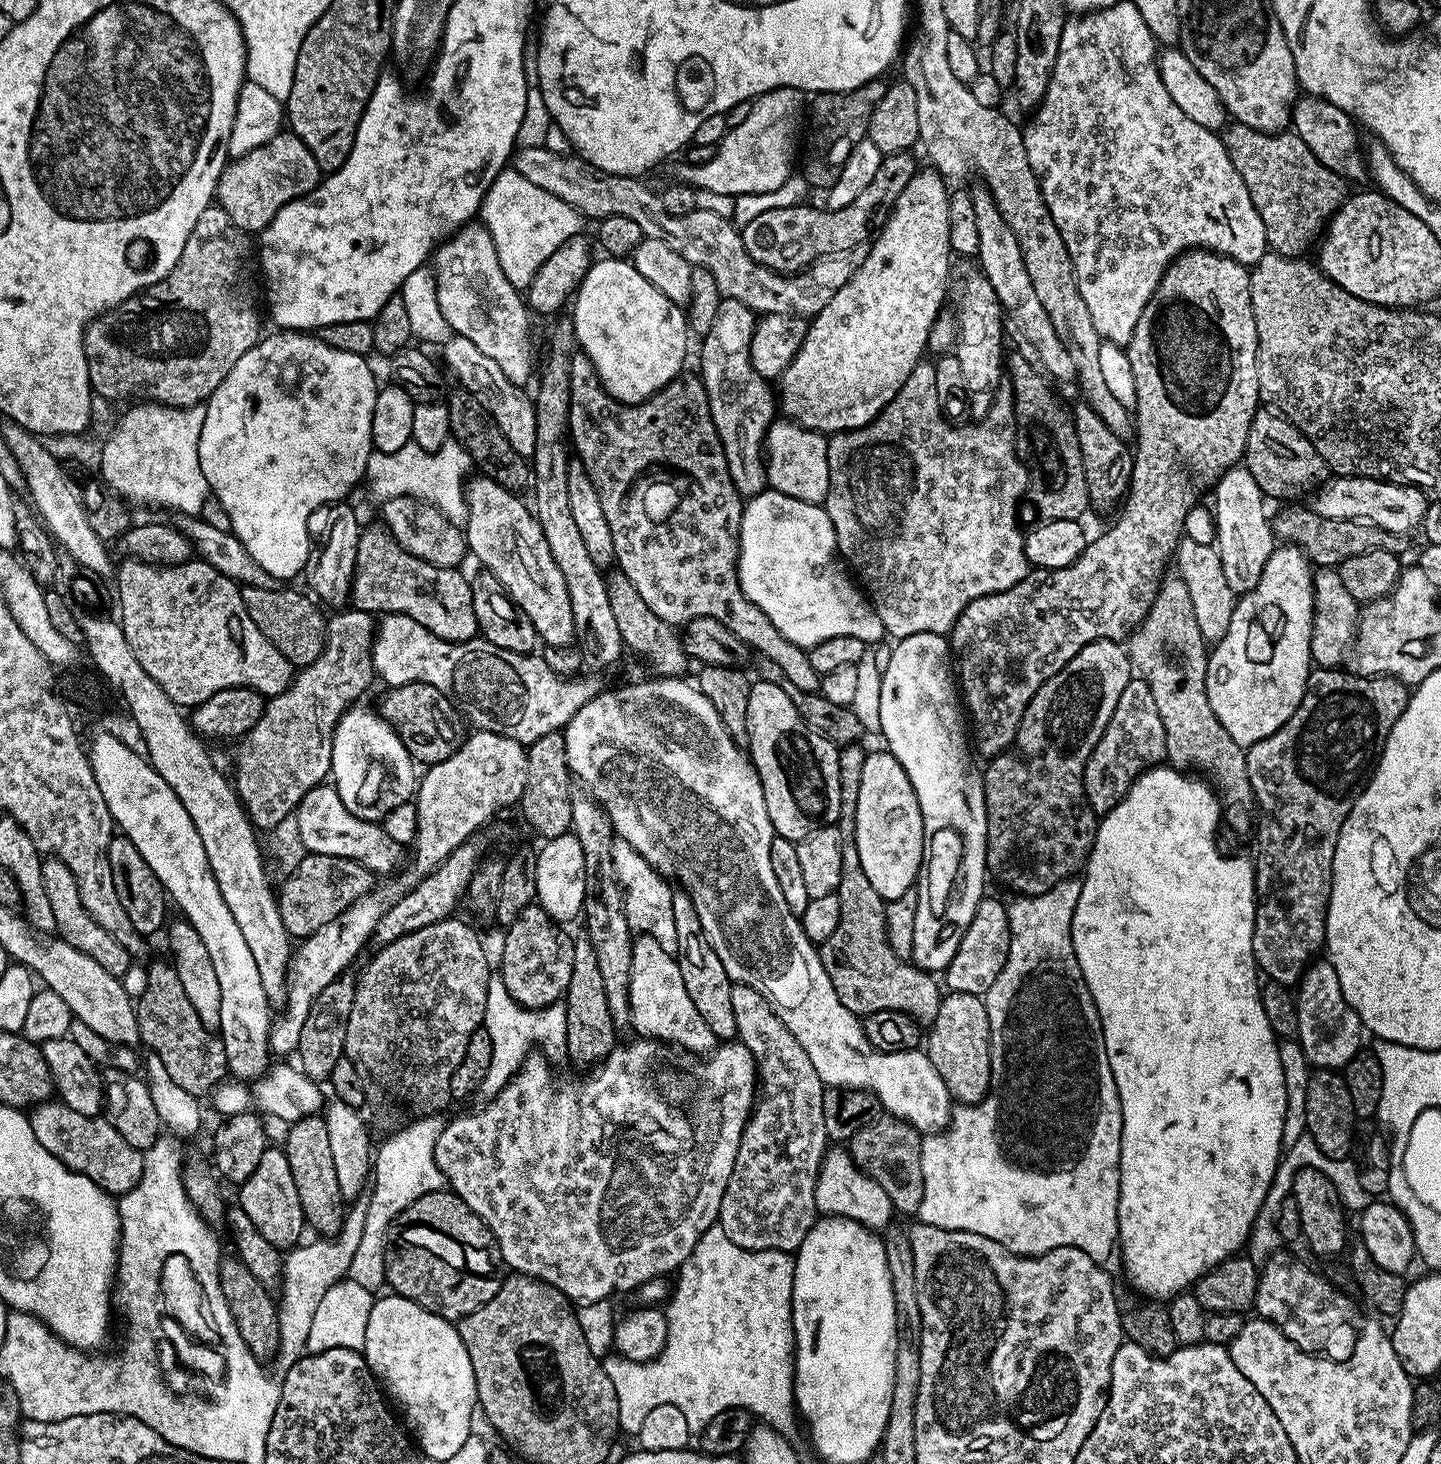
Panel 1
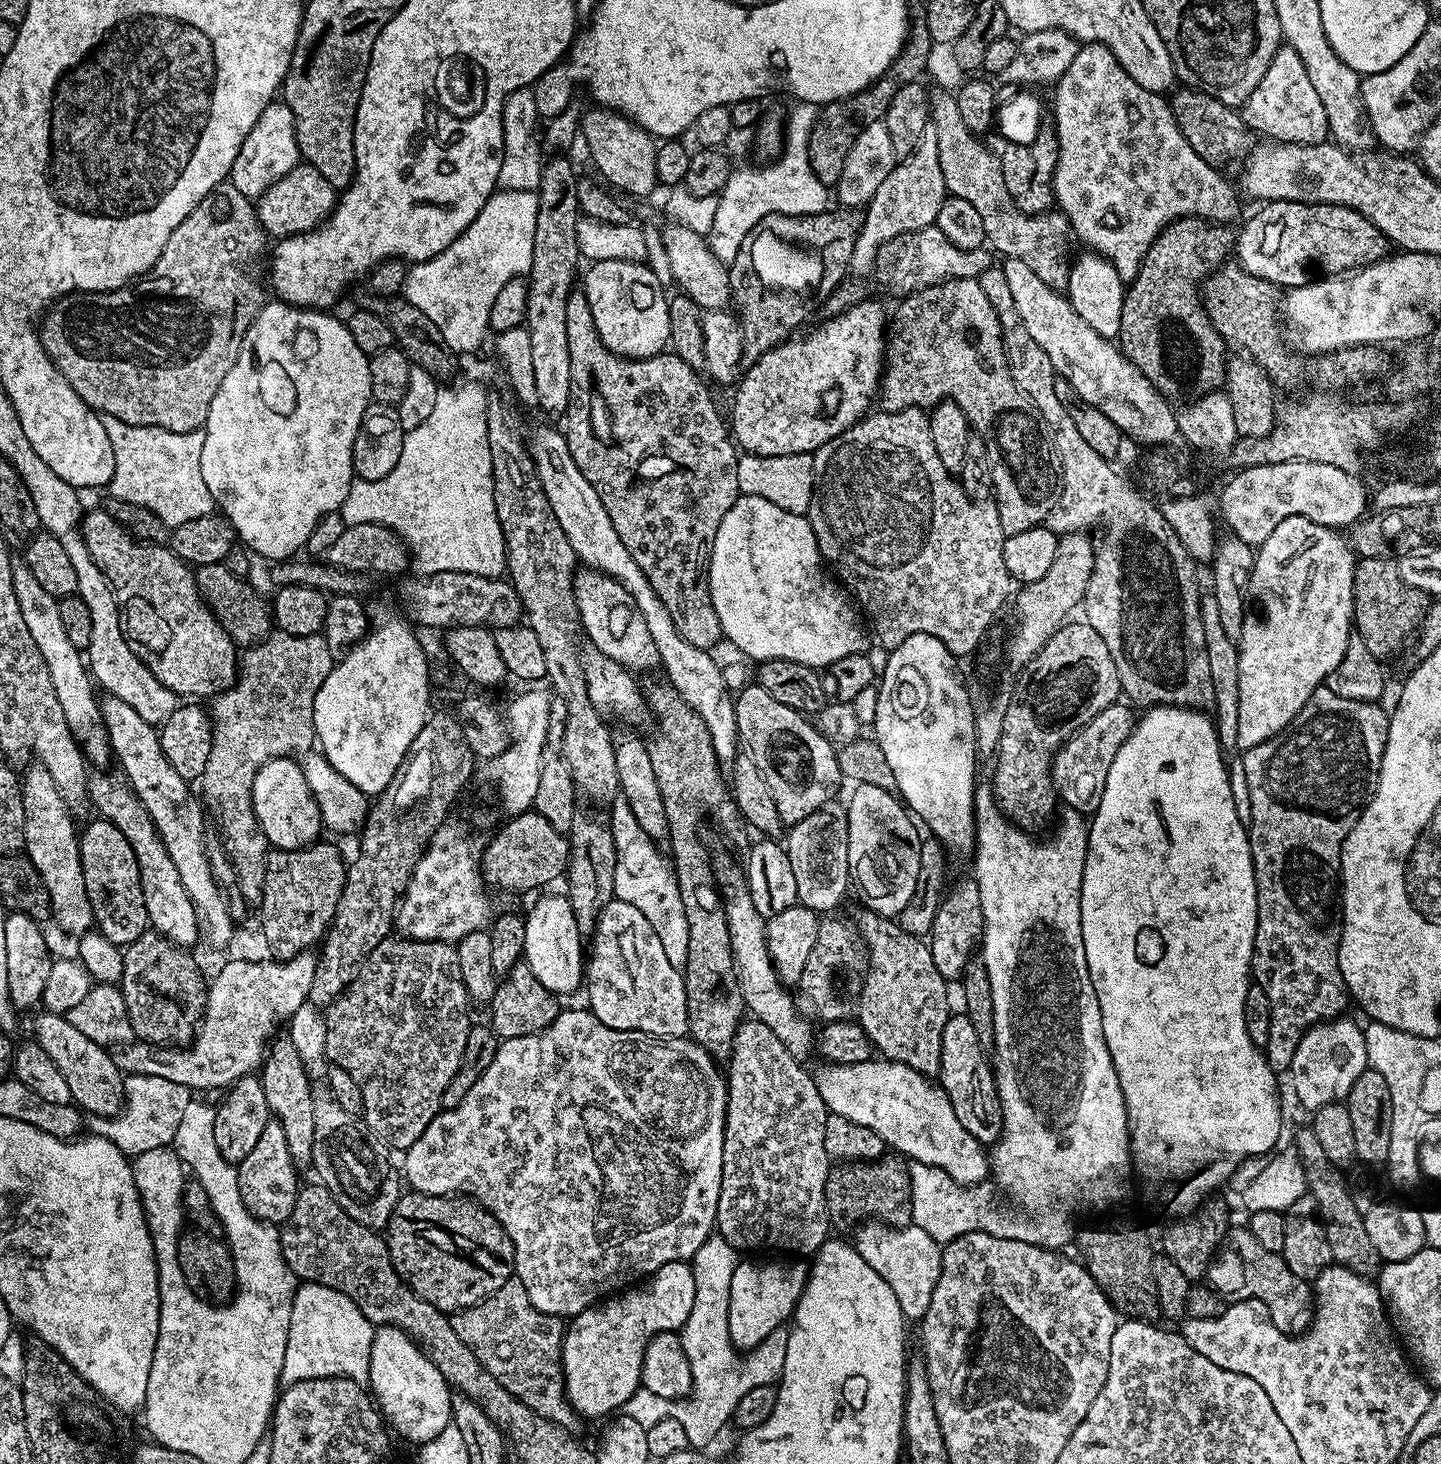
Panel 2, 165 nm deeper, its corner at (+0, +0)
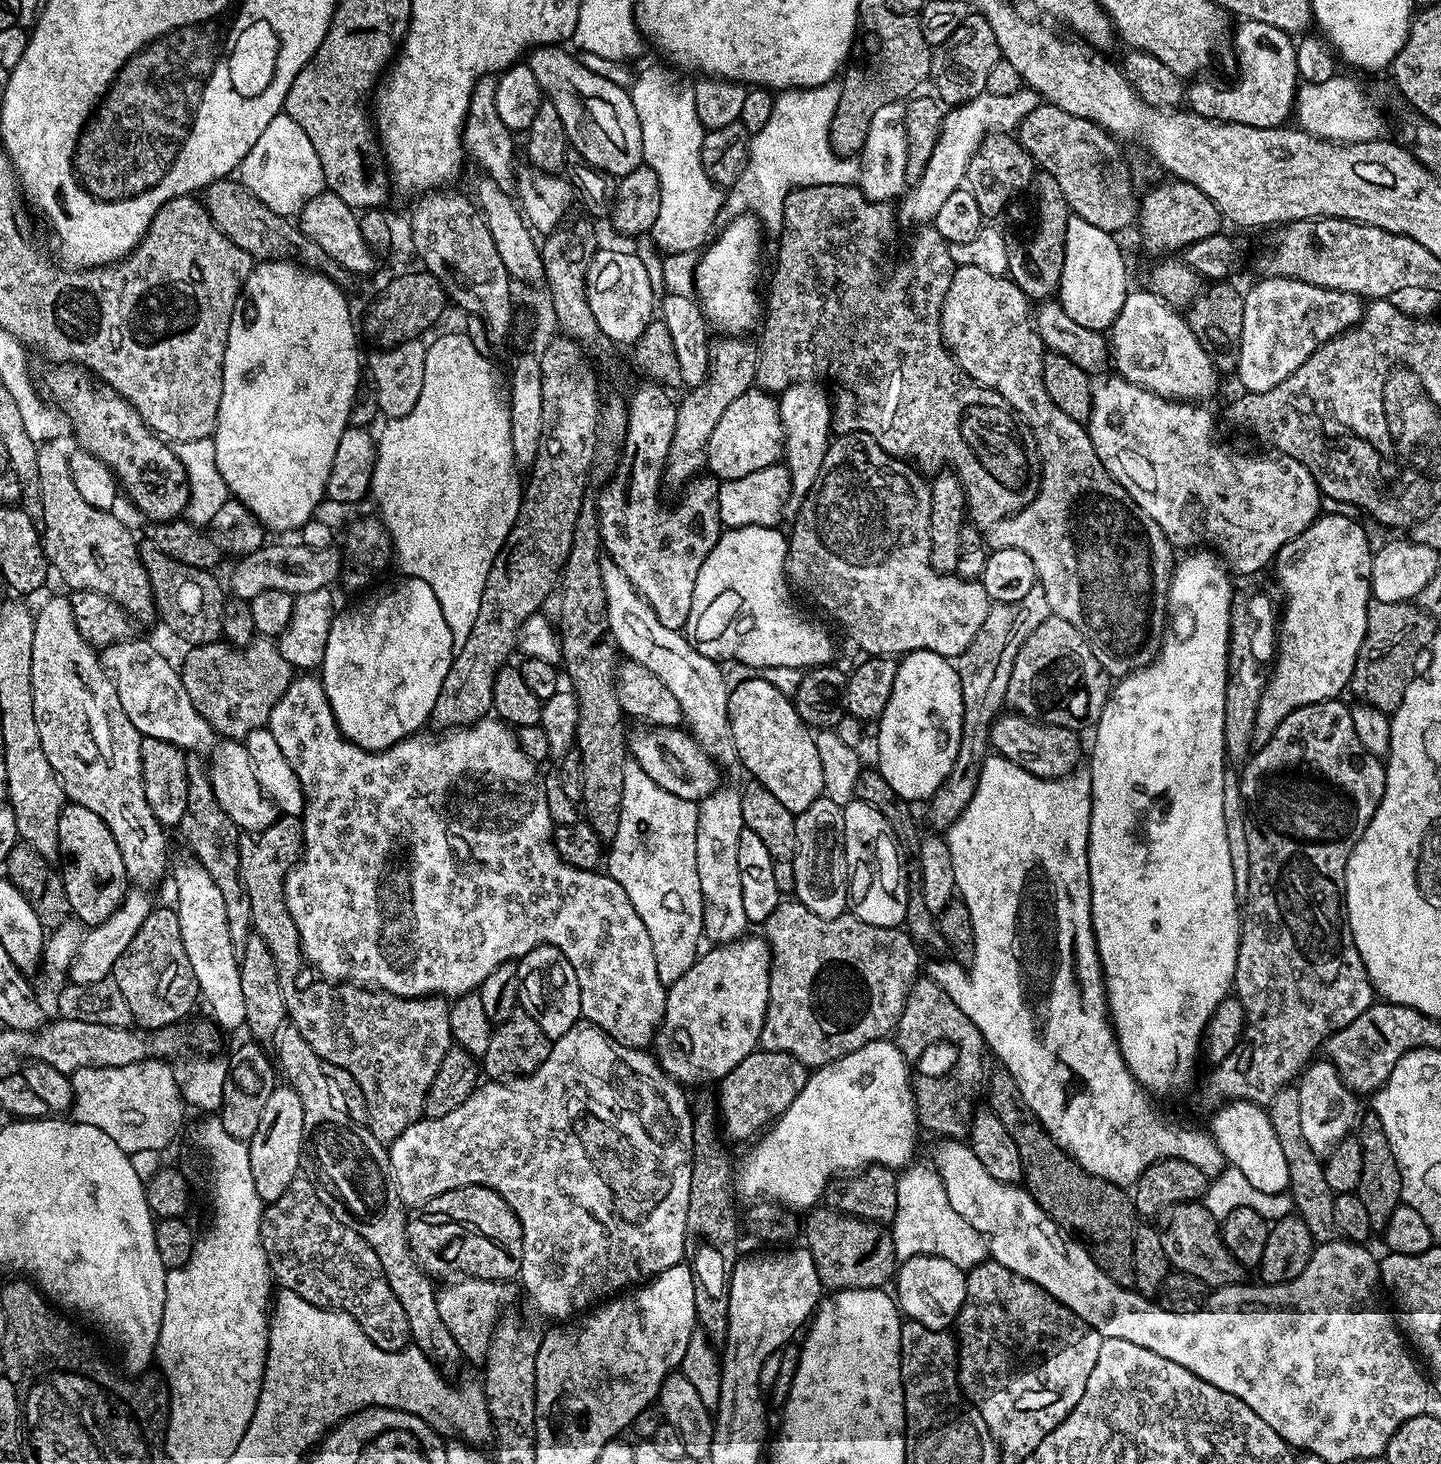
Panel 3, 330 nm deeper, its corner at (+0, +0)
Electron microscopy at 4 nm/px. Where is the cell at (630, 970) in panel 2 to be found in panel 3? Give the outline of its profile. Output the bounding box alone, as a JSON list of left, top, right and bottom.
[266,674,667,1049]

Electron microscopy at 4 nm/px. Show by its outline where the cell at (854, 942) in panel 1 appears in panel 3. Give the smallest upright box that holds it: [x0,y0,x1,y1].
[894,978,986,1140]

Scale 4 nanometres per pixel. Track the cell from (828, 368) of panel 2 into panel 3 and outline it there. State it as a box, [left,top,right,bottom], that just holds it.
[707,386,783,482]

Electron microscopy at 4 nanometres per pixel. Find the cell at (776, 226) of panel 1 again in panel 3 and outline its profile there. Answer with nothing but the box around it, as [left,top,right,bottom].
[663,338,758,485]

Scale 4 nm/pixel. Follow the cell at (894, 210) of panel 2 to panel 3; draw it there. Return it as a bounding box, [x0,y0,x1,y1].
[896,88,1042,228]

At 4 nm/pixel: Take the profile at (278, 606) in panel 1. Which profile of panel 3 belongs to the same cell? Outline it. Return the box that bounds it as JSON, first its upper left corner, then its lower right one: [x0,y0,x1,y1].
[139,542,226,645]

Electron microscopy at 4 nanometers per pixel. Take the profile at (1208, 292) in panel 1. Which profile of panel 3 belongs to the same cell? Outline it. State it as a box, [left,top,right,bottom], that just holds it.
[1139,178,1222,254]

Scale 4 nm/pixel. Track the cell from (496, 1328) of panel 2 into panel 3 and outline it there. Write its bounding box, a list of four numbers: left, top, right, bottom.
[436,1278,517,1361]

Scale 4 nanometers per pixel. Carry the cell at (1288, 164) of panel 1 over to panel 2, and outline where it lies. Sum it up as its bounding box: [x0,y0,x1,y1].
[1171,86,1254,170]

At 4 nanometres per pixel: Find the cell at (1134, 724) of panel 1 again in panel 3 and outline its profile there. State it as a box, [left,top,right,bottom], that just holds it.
[989,710,1080,780]

